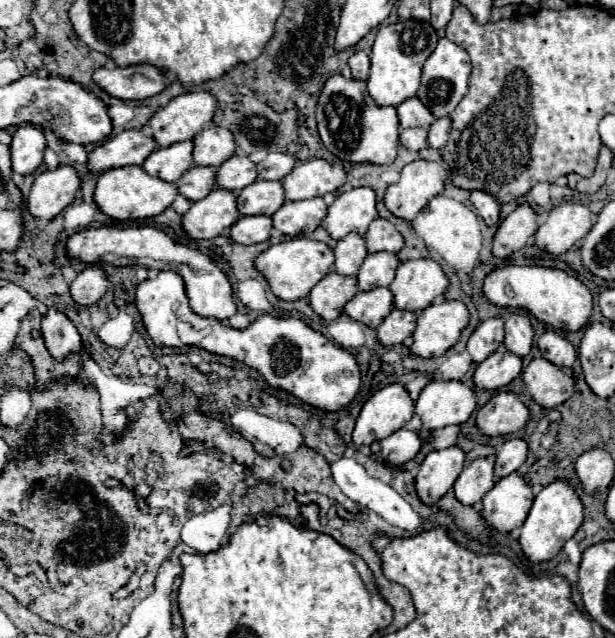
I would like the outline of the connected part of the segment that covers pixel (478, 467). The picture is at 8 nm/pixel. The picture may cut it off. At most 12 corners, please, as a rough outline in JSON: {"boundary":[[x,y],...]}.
{"boundary":[[469,462],[455,480],[455,496],[477,504],[495,486],[493,462]]}

